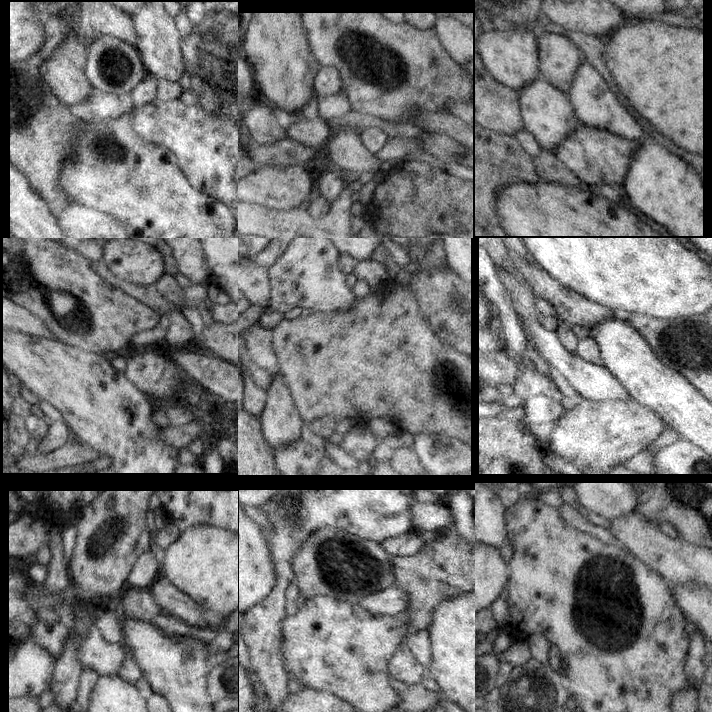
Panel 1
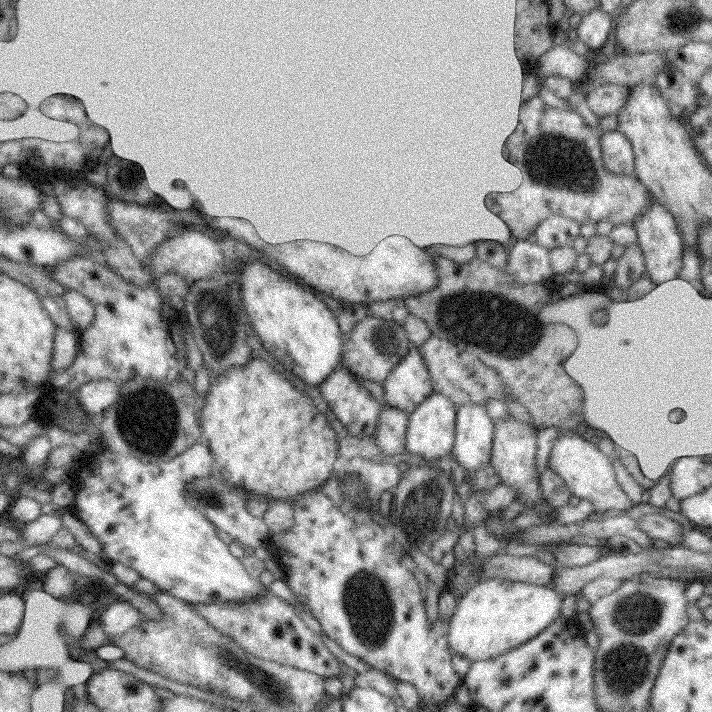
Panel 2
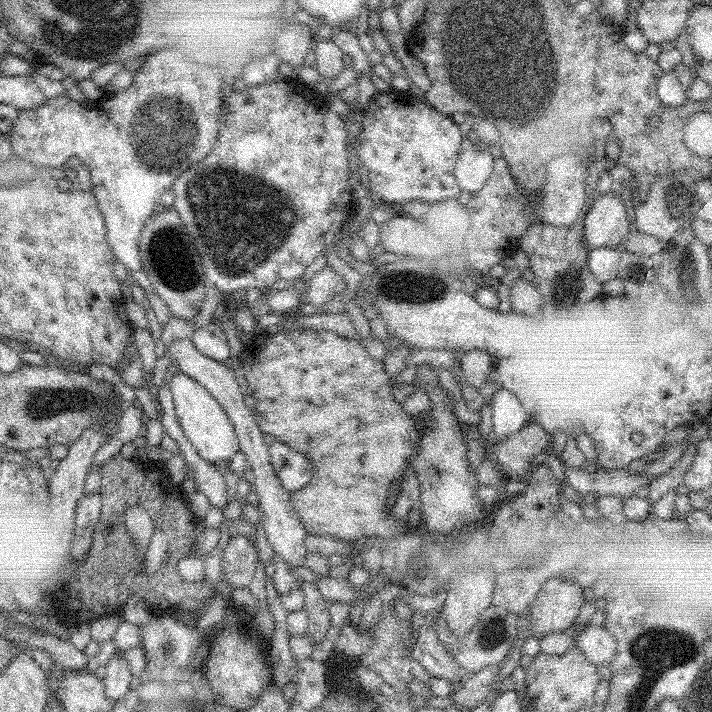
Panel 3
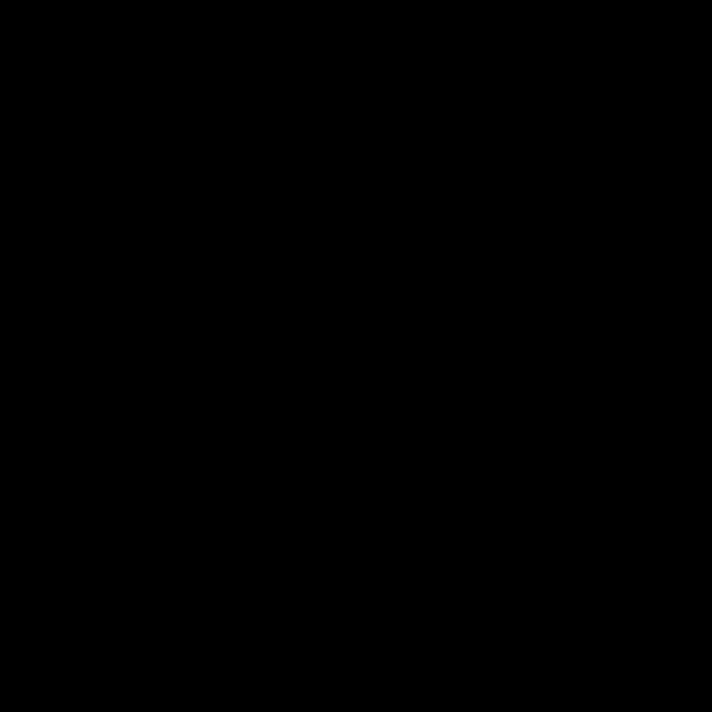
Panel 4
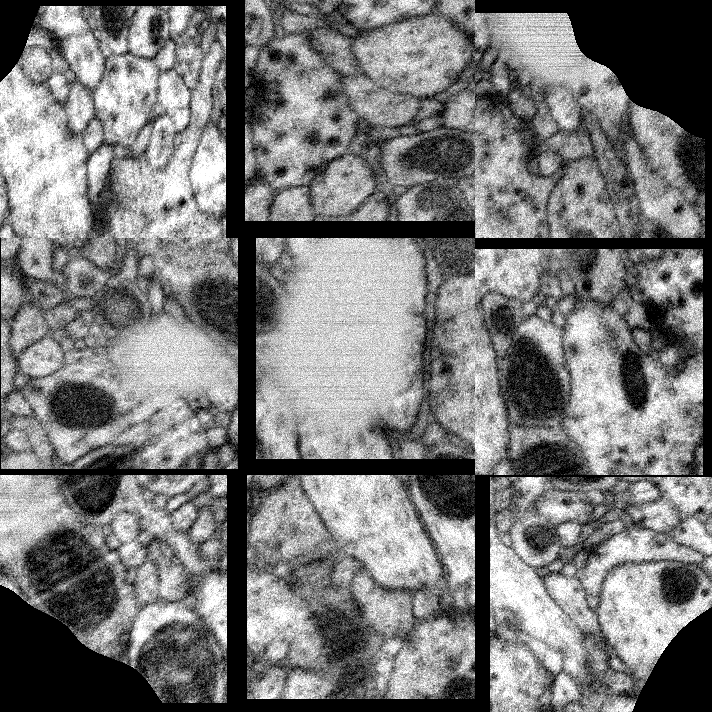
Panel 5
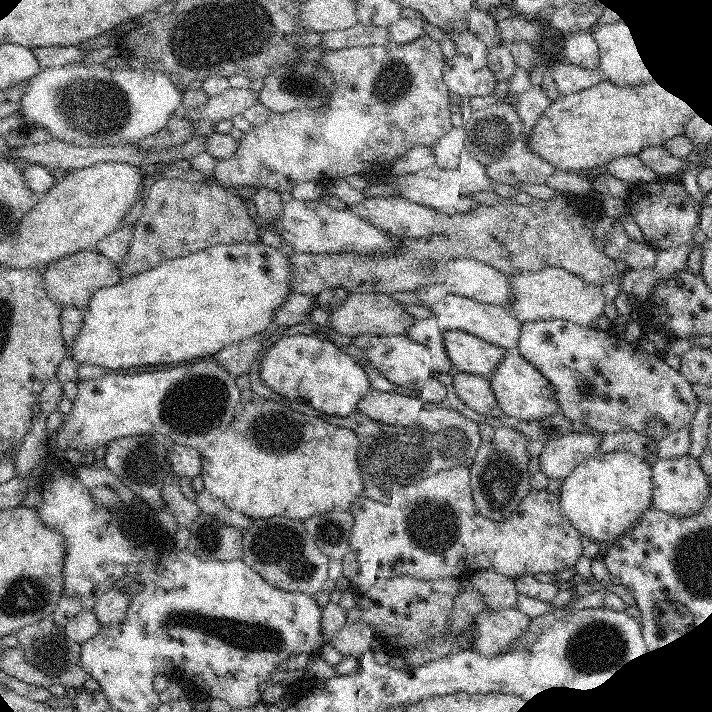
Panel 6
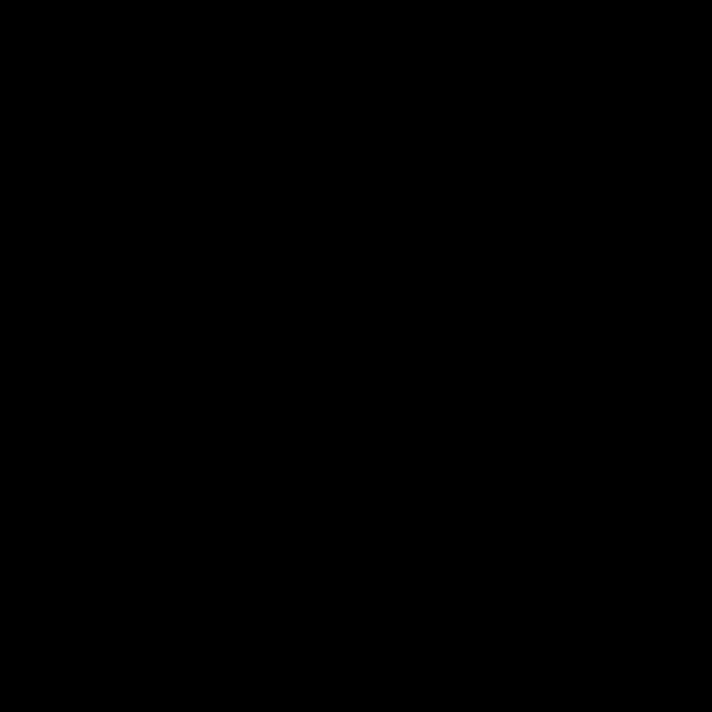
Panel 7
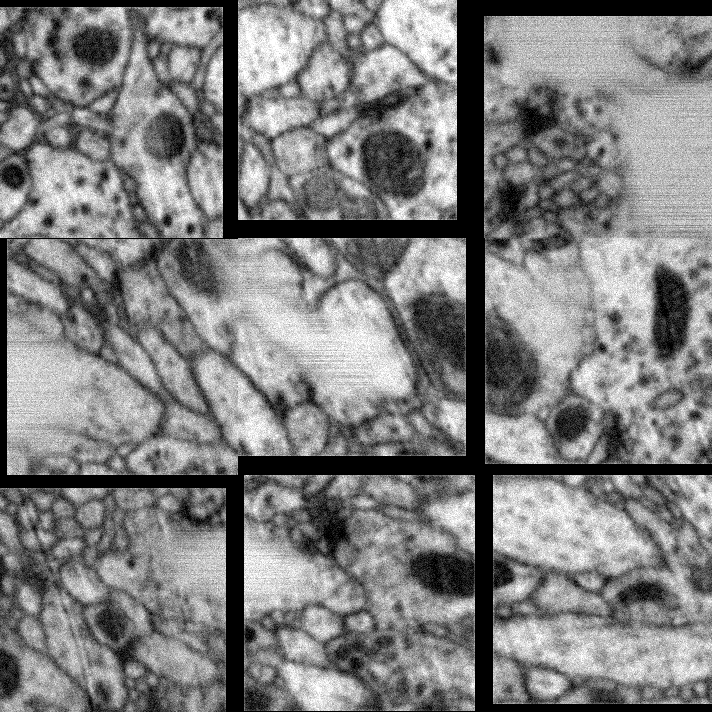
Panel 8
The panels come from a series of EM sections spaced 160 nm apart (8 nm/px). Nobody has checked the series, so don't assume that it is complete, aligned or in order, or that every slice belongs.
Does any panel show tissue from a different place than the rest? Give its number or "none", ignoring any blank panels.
3

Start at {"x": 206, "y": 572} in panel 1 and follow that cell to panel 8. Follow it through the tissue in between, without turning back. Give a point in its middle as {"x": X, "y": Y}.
{"x": 247, "y": 51}

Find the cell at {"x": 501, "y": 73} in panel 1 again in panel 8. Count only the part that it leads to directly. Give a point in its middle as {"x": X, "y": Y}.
{"x": 216, "y": 179}

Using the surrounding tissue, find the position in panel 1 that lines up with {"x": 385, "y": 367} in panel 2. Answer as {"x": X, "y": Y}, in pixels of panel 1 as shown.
{"x": 564, "y": 120}

